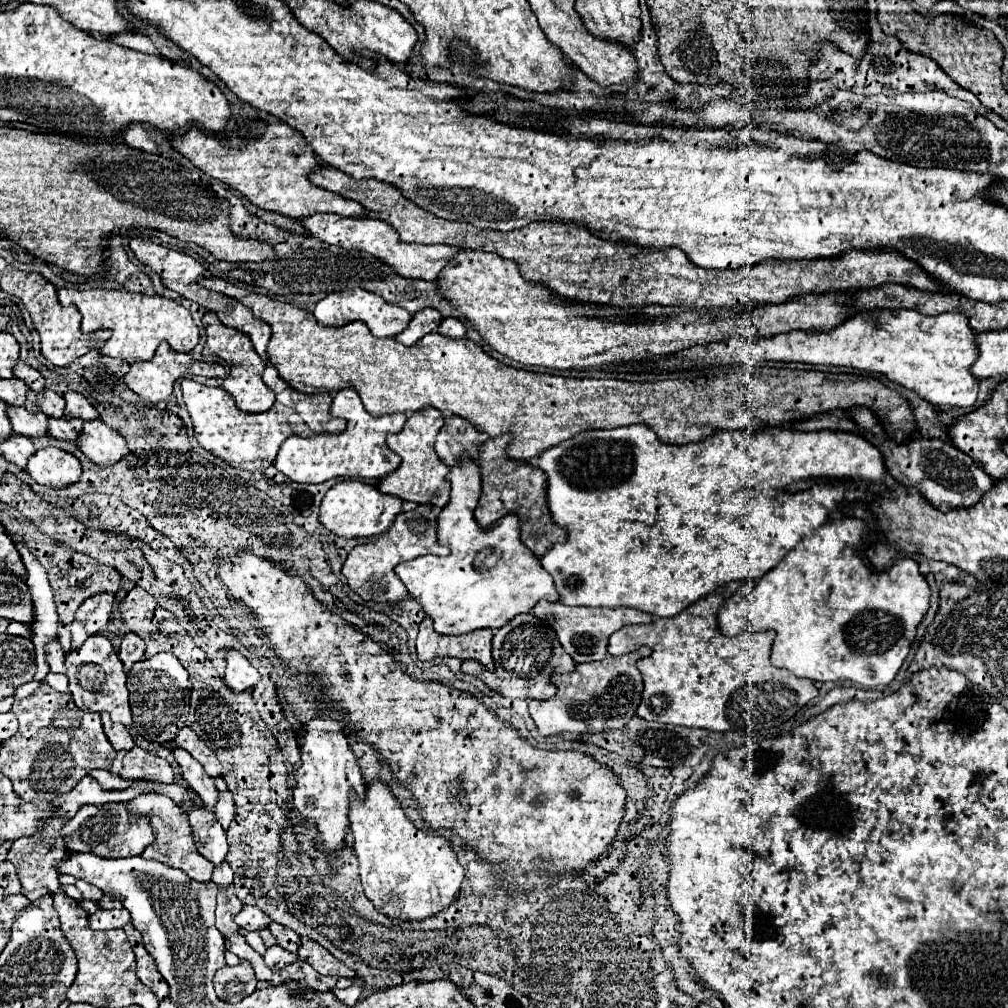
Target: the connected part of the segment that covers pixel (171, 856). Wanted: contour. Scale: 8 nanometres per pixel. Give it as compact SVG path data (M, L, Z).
M148 793L148 795L138 795L128 805L130 805L132 813L150 813L150 817L154 817L156 841L154 841L154 845L150 845L150 849L146 849L142 853L142 857L156 859L156 861L166 863L166 865L170 865L174 869L180 869L188 877L192 877L194 881L210 881L214 865L210 865L210 861L206 861L204 857L200 857L200 853L196 851L196 843L194 843L194 835L192 835L188 817L186 817L186 813L172 799L168 799L166 795Z

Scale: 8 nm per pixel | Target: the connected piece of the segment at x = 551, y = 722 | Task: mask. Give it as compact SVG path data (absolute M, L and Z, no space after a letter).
M642 647L630 655L606 657L596 663L580 663L574 673L554 675L556 695L548 701L528 701L528 713L534 719L542 737L560 733L602 733L610 729L622 729L634 715L642 697L642 675L636 669L636 661L648 657L650 647Z

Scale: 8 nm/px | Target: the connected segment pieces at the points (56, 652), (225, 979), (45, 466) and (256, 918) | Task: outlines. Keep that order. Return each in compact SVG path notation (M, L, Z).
M54 639L44 647L44 651L46 651L46 661L50 665L50 671L64 673L64 651L62 651L60 643Z
M242 961L236 967L224 965L216 971L214 977L216 995L226 1003L238 1003L244 997L252 995L256 989L256 975L248 961Z
M46 447L30 457L26 471L38 485L62 489L74 485L80 479L82 465L74 455L54 447Z
M244 905L242 911L234 917L234 921L246 931L260 931L272 923L264 911L260 911L258 907L250 907L250 905Z

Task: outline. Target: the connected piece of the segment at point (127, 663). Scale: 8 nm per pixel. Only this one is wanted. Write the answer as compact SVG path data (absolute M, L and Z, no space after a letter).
M128 633L128 635L122 639L122 645L120 645L120 653L118 653L118 655L120 655L120 659L122 659L126 671L130 671L136 661L146 659L146 657L144 657L144 649L146 649L146 643L144 643L138 635Z

